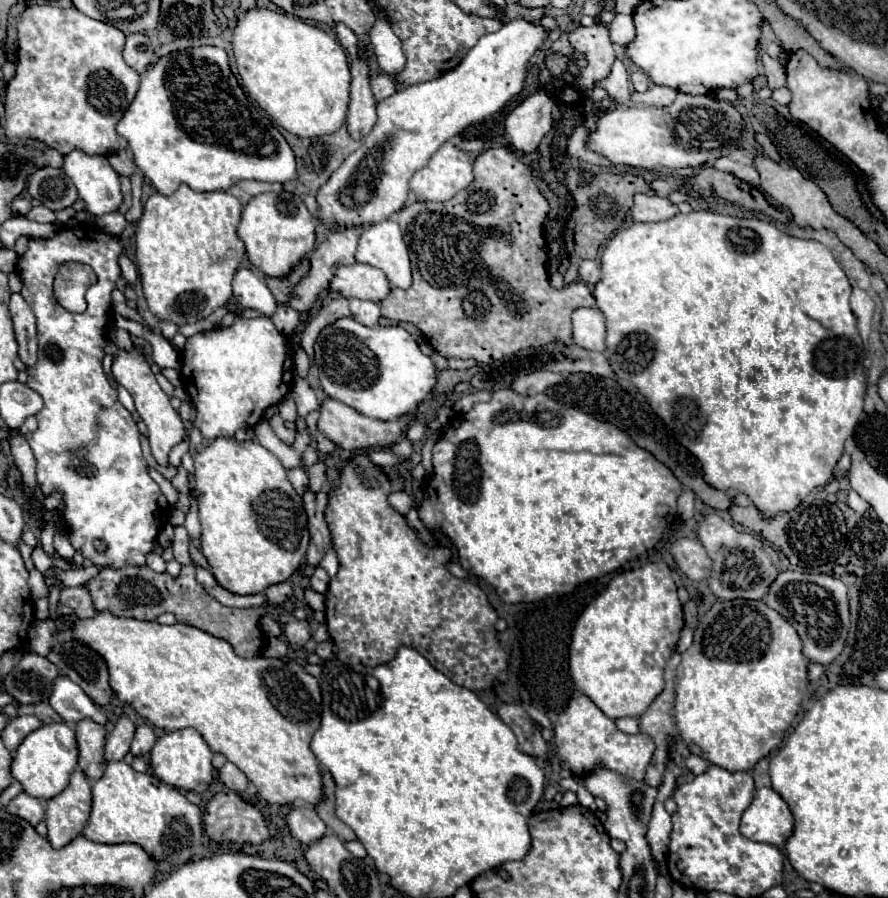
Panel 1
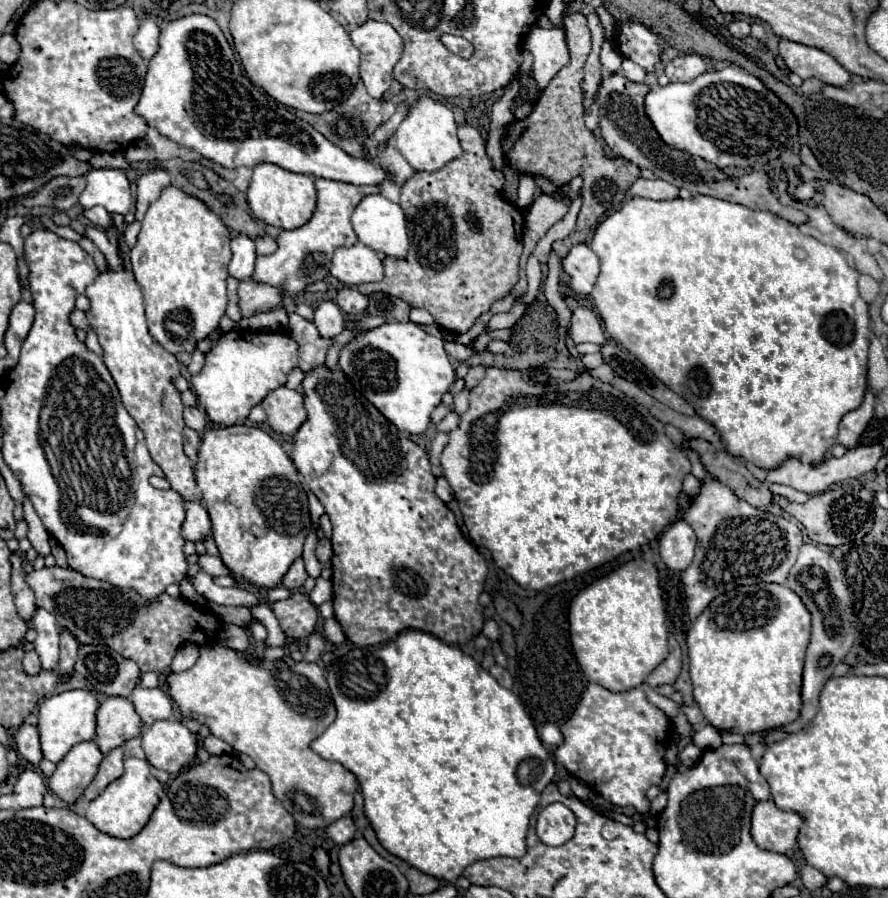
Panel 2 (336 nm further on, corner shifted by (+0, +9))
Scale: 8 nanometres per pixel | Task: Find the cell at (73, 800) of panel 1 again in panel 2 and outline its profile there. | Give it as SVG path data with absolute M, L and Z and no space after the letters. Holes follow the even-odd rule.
M94 741L74 745L58 763L56 773L48 779L50 791L54 791L64 803L74 805L82 797L88 783L94 779L102 759L104 755Z

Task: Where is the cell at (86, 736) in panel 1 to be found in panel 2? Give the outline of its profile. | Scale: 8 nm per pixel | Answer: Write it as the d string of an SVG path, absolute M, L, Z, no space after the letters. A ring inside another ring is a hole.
M108 697L98 709L96 743L102 753L124 745L124 741L142 733L142 721L126 697Z

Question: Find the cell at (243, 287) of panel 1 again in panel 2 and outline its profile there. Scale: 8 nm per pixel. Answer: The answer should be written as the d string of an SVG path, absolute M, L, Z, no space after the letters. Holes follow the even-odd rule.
M234 235L230 241L230 249L232 249L232 261L228 265L228 273L238 281L250 279L256 261L254 241L248 235Z

